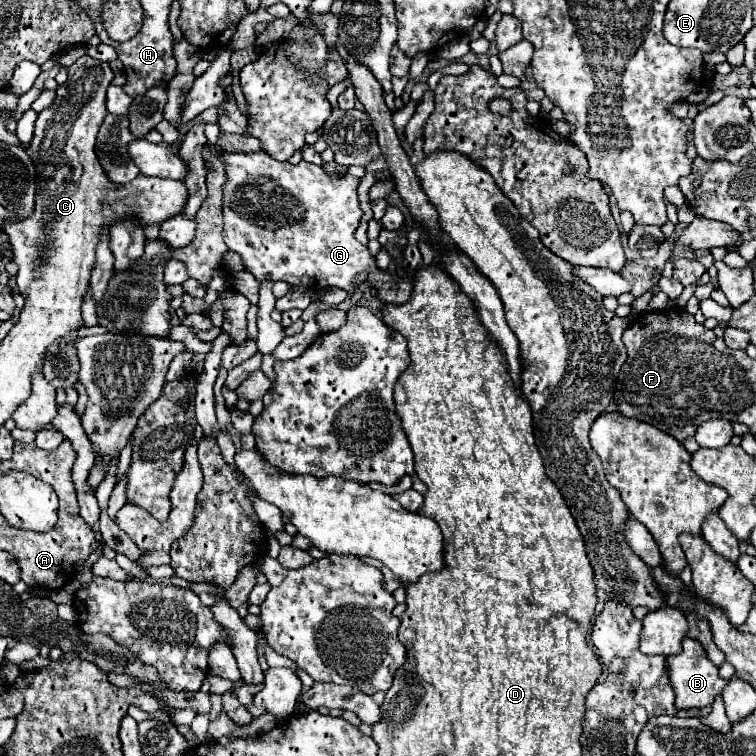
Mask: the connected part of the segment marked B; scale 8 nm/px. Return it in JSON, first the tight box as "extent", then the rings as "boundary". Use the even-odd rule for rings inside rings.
{"extent":[667,637,729,709],"boundary":[[[689,637],[683,639],[683,651],[679,655],[667,657],[667,675],[669,675],[669,681],[673,683],[673,691],[677,697],[675,699],[677,709],[693,709],[693,707],[701,709],[701,707],[713,705],[713,699],[729,683],[727,679],[719,677],[719,669],[709,661],[701,643],[695,639],[689,639]]]}

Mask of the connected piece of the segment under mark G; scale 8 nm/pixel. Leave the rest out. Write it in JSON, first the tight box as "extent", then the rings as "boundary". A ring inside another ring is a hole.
{"extent":[223,153,411,305],"boundary":[[[227,153],[225,155],[225,169],[227,169],[227,183],[229,183],[229,193],[223,193],[223,197],[231,203],[227,203],[229,207],[225,209],[223,213],[223,219],[225,219],[225,225],[223,225],[223,239],[227,243],[227,247],[235,253],[239,253],[243,257],[243,263],[245,263],[245,269],[251,271],[259,281],[263,281],[265,275],[271,275],[273,281],[287,281],[295,287],[305,287],[305,289],[325,289],[325,287],[341,287],[349,293],[355,293],[359,289],[361,283],[355,283],[355,279],[361,275],[361,273],[369,273],[369,283],[367,285],[373,285],[377,289],[377,299],[381,303],[387,303],[387,305],[403,305],[407,303],[407,299],[411,297],[411,281],[407,277],[399,277],[399,275],[391,275],[391,273],[385,273],[377,267],[373,255],[369,253],[367,245],[361,245],[355,237],[353,237],[353,231],[357,229],[359,221],[361,221],[361,205],[359,205],[359,199],[357,199],[357,185],[359,185],[359,179],[357,177],[351,177],[351,175],[327,175],[323,171],[323,167],[319,165],[313,165],[313,163],[307,163],[307,161],[299,161],[297,165],[291,165],[289,161],[277,161],[273,159],[271,155],[267,153],[253,153],[253,155],[243,155],[243,153]]]}

